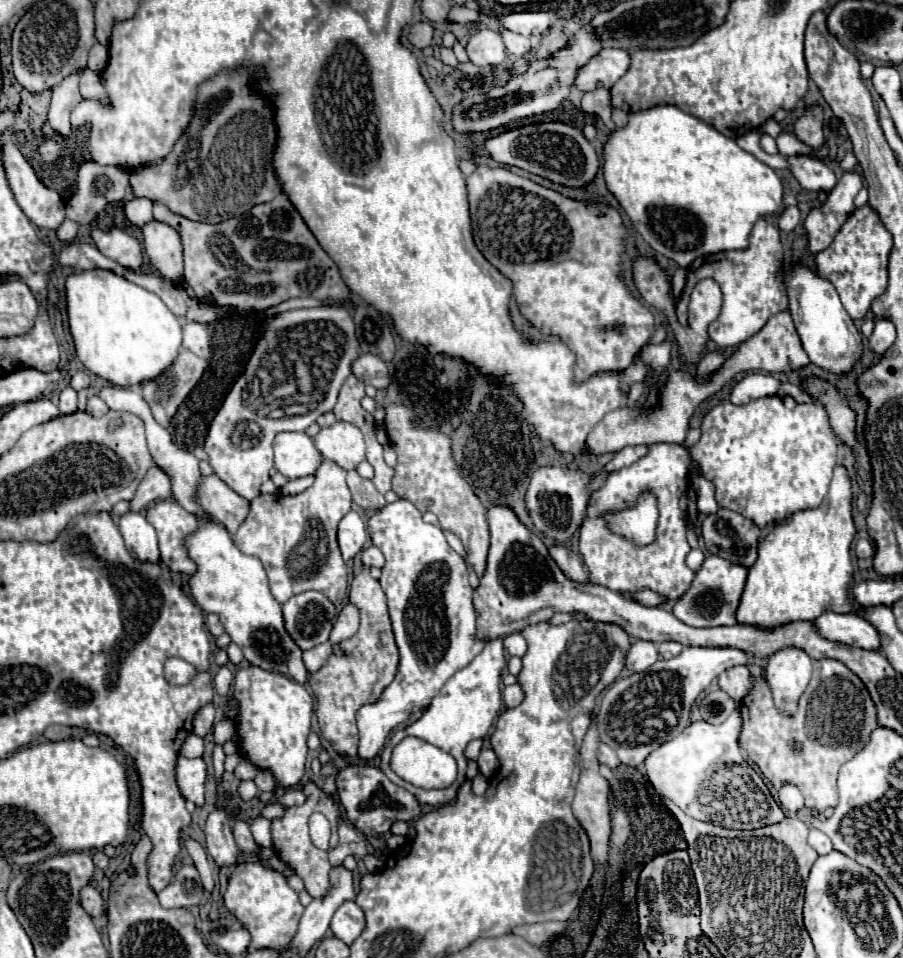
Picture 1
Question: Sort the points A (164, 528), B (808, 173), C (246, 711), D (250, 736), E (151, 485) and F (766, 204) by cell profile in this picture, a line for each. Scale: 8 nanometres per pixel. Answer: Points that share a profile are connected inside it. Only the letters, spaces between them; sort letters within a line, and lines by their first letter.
A
B
C D
E
F

